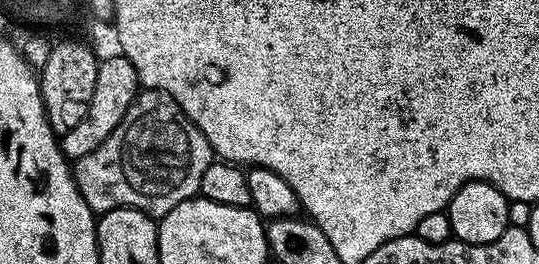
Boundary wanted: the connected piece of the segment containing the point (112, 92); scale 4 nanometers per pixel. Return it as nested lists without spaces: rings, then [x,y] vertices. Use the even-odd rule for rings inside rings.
[[[115,54],[107,58],[99,59],[98,73],[96,74],[96,90],[92,90],[92,102],[88,102],[88,114],[84,122],[79,122],[77,126],[72,126],[72,130],[61,133],[60,143],[62,152],[66,159],[73,162],[84,158],[84,154],[92,154],[100,146],[104,146],[104,138],[120,126],[124,114],[134,105],[134,99],[138,97],[140,85],[136,66],[128,62],[128,58],[121,54]]]

